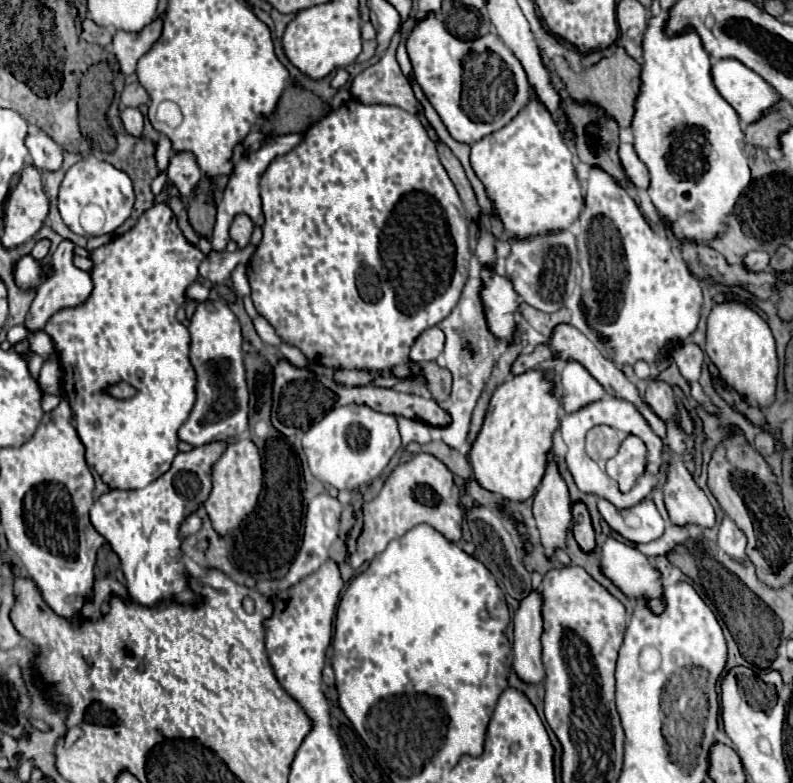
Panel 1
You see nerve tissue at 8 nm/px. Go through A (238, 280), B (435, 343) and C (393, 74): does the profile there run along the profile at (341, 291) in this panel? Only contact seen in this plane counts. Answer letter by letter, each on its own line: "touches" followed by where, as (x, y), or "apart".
A: touches (248, 279)
B: touches (416, 338)
C: touches (386, 104)

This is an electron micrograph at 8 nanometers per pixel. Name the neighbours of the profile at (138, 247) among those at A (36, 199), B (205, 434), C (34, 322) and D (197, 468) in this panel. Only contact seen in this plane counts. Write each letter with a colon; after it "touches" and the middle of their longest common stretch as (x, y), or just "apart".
A: apart
B: touches (195, 385)
C: touches (73, 305)
D: touches (149, 483)

